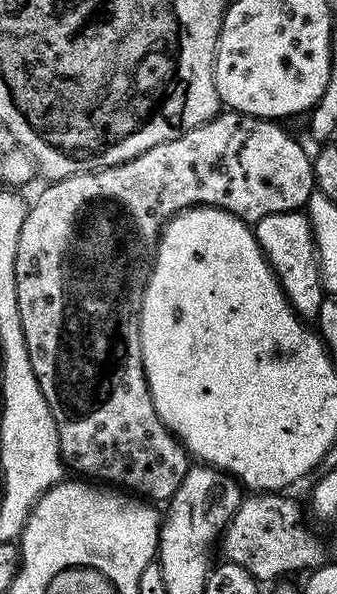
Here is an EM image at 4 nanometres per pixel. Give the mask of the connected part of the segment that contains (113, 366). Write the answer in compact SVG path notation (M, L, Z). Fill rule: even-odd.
M226 109L208 122L188 129L180 137L154 145L152 149L140 153L140 157L132 157L132 161L124 161L108 169L82 171L72 177L53 180L39 193L38 200L29 204L24 225L20 225L20 241L16 241L16 301L20 309L20 325L24 325L24 341L28 345L32 373L36 373L36 381L54 414L54 420L58 426L58 451L62 455L63 464L69 470L71 467L72 470L79 471L82 474L79 476L87 480L101 481L103 484L125 489L135 496L145 497L150 501L155 501L154 499L168 501L174 496L176 489L180 489L184 477L190 472L192 459L181 441L167 429L164 421L158 416L156 405L152 401L152 393L148 389L146 374L142 371L142 339L138 336L138 320L142 310L142 289L146 286L148 264L156 250L164 221L173 219L178 212L187 211L189 207L219 207L222 211L243 219L247 225L258 223L260 217L268 217L272 213L288 213L305 208L310 195L316 189L314 165L311 156L309 154L306 156L305 149L282 127L285 126L281 122L272 119L258 119L254 115L245 115L239 111ZM64 182L72 183L72 189L76 191L74 197L82 197L82 203L78 203L78 211L74 211L74 219L70 219L70 235L66 235L66 247L62 247L62 259L58 259L58 287L62 287L62 297L60 297L56 289L56 281L52 281L52 273L50 273L52 249L40 249L40 247L36 249L36 231L42 231L42 221L52 221L52 215L56 215L56 205L64 205Z

